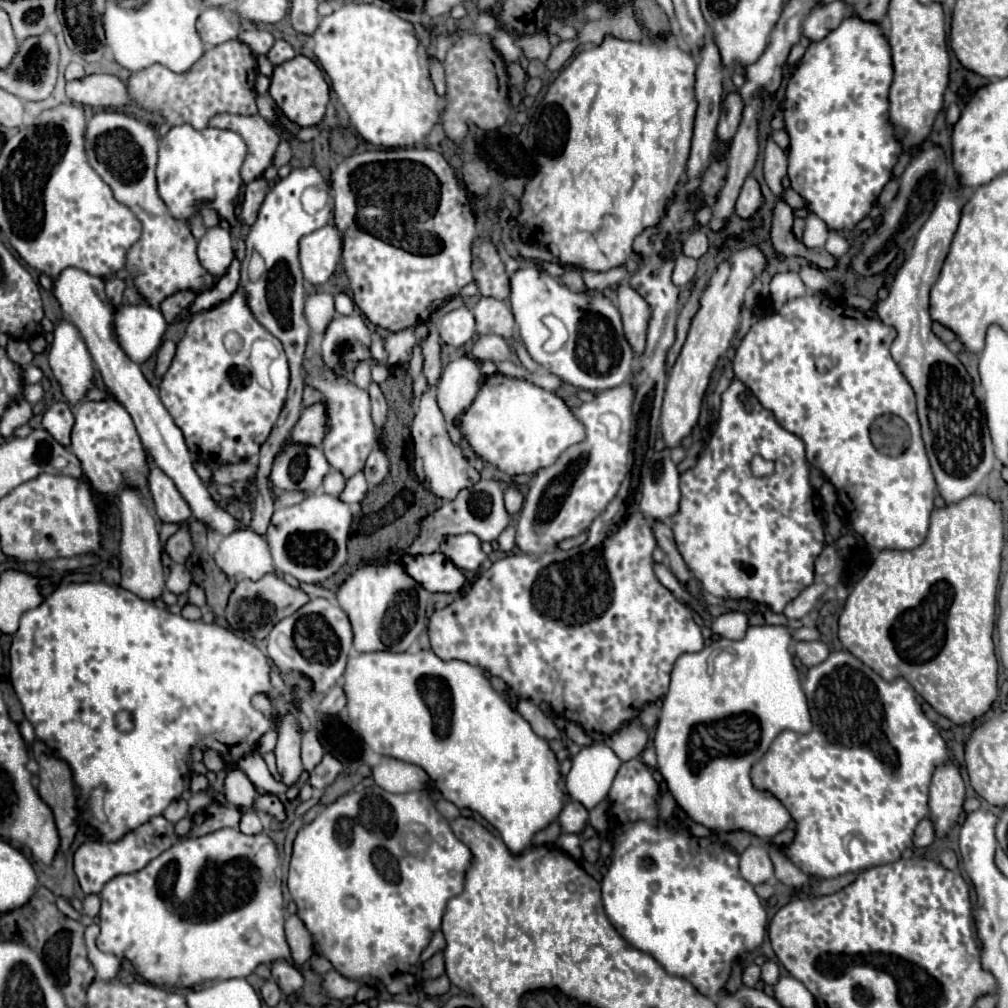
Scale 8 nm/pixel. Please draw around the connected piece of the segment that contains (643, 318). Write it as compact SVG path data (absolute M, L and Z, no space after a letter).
M619 284L617 296L617 308L623 318L625 338L633 348L635 358L639 358L643 354L643 344L647 336L647 316L651 316L651 308L647 308L647 302L629 284Z

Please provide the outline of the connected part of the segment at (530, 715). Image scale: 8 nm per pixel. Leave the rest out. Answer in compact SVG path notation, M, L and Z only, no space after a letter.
M519 700L517 712L531 724L533 732L535 732L539 738L545 738L545 740L561 738L561 730L553 724L553 720L551 720L549 716L545 716L545 714L539 710L539 706L531 704L529 700Z

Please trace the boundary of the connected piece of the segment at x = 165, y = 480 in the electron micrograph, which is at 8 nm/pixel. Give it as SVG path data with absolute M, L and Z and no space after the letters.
M151 468L149 472L149 490L161 522L185 524L189 520L191 508L187 508L187 502L179 496L173 480L165 476L159 468Z

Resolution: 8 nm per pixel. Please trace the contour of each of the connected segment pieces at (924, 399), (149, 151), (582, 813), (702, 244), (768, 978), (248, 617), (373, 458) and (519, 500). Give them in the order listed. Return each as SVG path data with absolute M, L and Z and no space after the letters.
M945 184L929 220L923 224L915 238L911 254L897 270L889 288L889 296L873 306L883 324L891 324L897 330L891 356L915 392L923 442L933 468L937 490L947 504L955 504L971 496L995 464L985 410L979 398L973 394L971 376L957 360L957 356L931 332L929 316L929 290L935 284L947 258L953 234L961 220L963 202L963 188L957 184Z
M105 110L89 120L85 150L95 172L113 190L115 200L131 208L143 224L141 238L129 250L125 264L135 284L139 302L159 308L165 298L179 290L203 292L213 288L219 278L209 274L197 260L197 240L191 234L189 220L171 216L165 202L157 196L155 166L159 140L155 130L123 112Z
M577 800L565 802L565 806L563 806L563 810L559 812L559 818L557 818L561 832L563 834L579 834L587 824L587 816L589 816L589 812Z
M695 230L683 242L683 254L691 258L701 258L707 252L707 234L703 230Z
M767 960L767 962L761 966L761 980L763 980L765 984L773 986L773 984L777 982L777 978L779 978L779 966L777 966L775 962Z
M265 574L259 580L241 580L237 582L237 586L233 588L231 596L229 596L229 604L225 608L225 620L231 628L231 632L239 634L239 636L251 636L251 638L267 638L271 628L295 614L303 604L309 602L309 596L303 590L297 590L293 586L289 586L285 580L281 580L275 574Z
M379 446L369 454L369 458L365 462L365 468L363 468L363 474L367 478L369 488L383 482L383 478L389 474L389 458Z
M507 486L503 498L505 498L505 510L511 514L511 518L515 518L523 506L523 494L515 486Z

